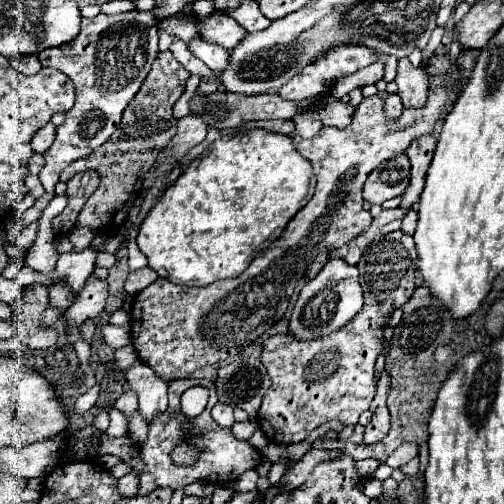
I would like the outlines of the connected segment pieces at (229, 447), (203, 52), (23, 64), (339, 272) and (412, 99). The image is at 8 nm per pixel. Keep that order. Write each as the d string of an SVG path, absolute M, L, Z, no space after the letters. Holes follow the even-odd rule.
M185 378L185 380L169 382L169 408L165 414L155 418L153 424L149 424L149 440L145 444L141 444L141 458L147 462L147 468L149 468L145 474L141 474L141 486L139 486L141 494L151 494L155 488L165 488L165 486L177 490L177 488L183 488L183 486L197 482L197 480L209 480L213 484L221 484L227 480L227 486L229 486L245 470L251 470L259 464L259 458L261 458L259 450L255 450L249 442L237 440L231 434L231 430L225 430L213 422L211 408L215 404L217 404L217 396L215 396L215 384L211 380L189 380L189 378ZM191 386L207 386L211 392L207 408L197 418L187 418L179 408L181 394ZM181 440L187 440L189 444L193 444L201 450L201 454L205 456L205 472L199 472L197 468L181 468L181 466L175 466L171 462L169 454L171 454L173 446Z
M193 38L189 42L189 50L193 56L197 56L201 62L205 62L211 70L225 70L225 64L229 62L229 52L223 46L217 46L213 42L205 42L203 38Z
M25 56L25 58L17 58L11 62L11 68L15 68L17 72L21 74L27 74L27 76L33 76L41 70L41 64L37 60L37 56Z
M331 258L321 268L321 272L303 286L289 320L289 330L295 332L297 338L305 340L321 338L345 326L345 322L349 322L353 314L361 310L361 306L363 306L363 288L359 284L357 266L351 266L341 258Z
M399 58L395 84L399 86L399 96L405 108L425 106L427 92L429 92L429 78L427 78L427 72L421 68L415 68L409 62L409 58Z

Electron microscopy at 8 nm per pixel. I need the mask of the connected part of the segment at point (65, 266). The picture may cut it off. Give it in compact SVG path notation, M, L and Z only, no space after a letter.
M87 246L81 252L67 252L59 256L57 262L57 274L65 280L65 284L71 290L81 290L85 280L89 278L89 274L95 270L95 260L97 260L97 248L95 246Z

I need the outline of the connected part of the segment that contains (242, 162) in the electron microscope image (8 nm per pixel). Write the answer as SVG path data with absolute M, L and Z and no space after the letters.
M261 128L223 136L209 146L205 156L193 160L177 182L163 192L139 228L137 246L147 256L149 268L173 284L207 286L221 278L237 278L255 254L275 242L287 222L313 198L315 184L313 166L297 152L289 136Z

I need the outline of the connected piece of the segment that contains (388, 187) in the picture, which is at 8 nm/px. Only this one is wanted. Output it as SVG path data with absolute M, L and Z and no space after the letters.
M397 154L389 158L385 164L375 168L363 188L363 198L369 204L383 204L395 196L401 196L409 186L411 164L407 154Z

